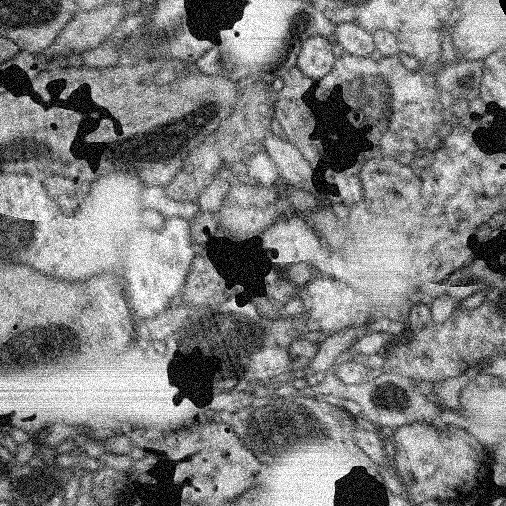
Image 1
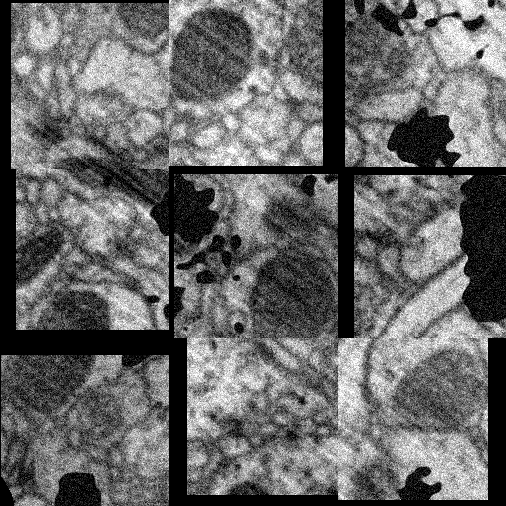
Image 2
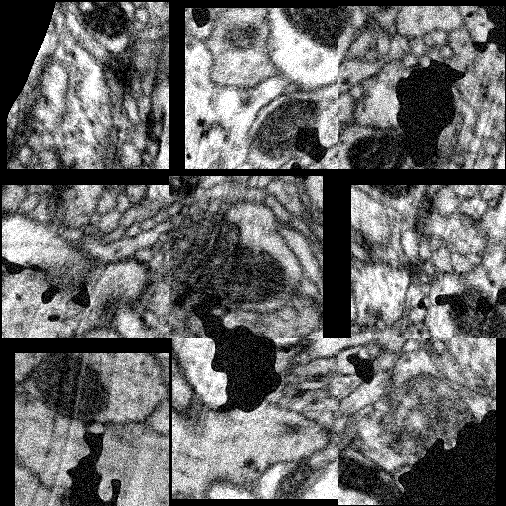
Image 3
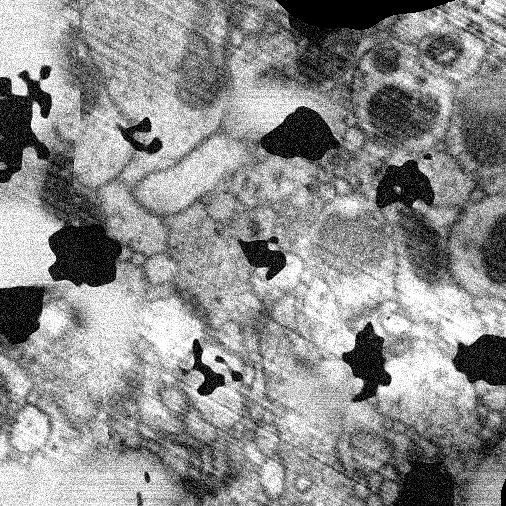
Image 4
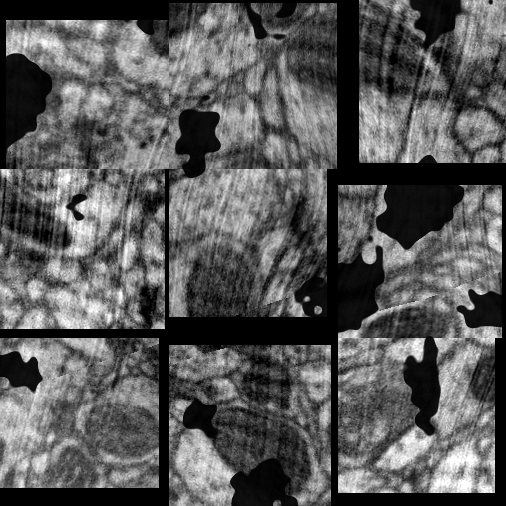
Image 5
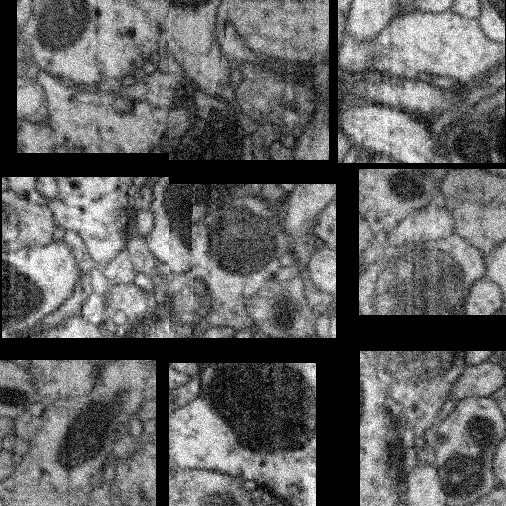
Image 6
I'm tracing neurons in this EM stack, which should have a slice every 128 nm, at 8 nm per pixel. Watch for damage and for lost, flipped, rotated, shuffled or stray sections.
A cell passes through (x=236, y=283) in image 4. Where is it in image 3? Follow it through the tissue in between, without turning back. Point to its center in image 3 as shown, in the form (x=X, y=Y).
(x=286, y=328)

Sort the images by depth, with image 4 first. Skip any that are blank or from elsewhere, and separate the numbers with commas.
4, 1, 3, 2, 6, 5

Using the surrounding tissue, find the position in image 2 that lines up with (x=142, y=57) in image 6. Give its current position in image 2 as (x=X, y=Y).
(x=306, y=431)

